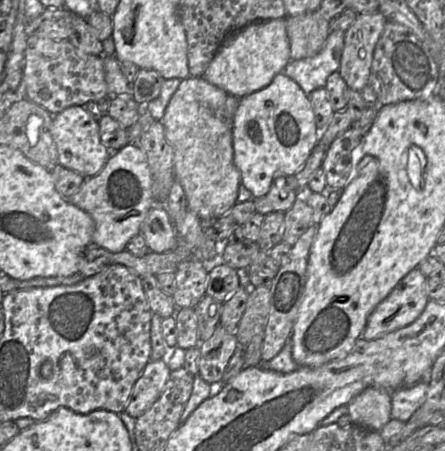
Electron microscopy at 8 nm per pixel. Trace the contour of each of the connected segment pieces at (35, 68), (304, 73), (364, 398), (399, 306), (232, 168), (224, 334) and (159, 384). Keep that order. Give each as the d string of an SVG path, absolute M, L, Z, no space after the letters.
M28 36L24 68L26 97L52 115L71 106L83 106L90 101L97 102L109 94L104 57L84 54L69 40L57 41L43 36Z
M345 31L330 32L323 48L313 57L290 60L283 72L293 79L309 95L326 86L328 77L339 71L344 49Z
M368 387L348 404L348 414L353 425L380 431L391 418L391 392Z
M415 268L375 307L362 338L376 340L410 325L422 314L429 300L427 277Z
M188 77L181 81L161 120L174 150L175 180L185 192L188 211L200 219L219 218L237 203L241 174L233 159L231 121L225 118L228 95L203 77Z
M218 325L213 335L205 342L199 342L198 374L209 384L222 381L229 360L239 346L235 333L229 333Z
M164 359L149 360L135 382L125 411L137 419L159 398L171 370Z

